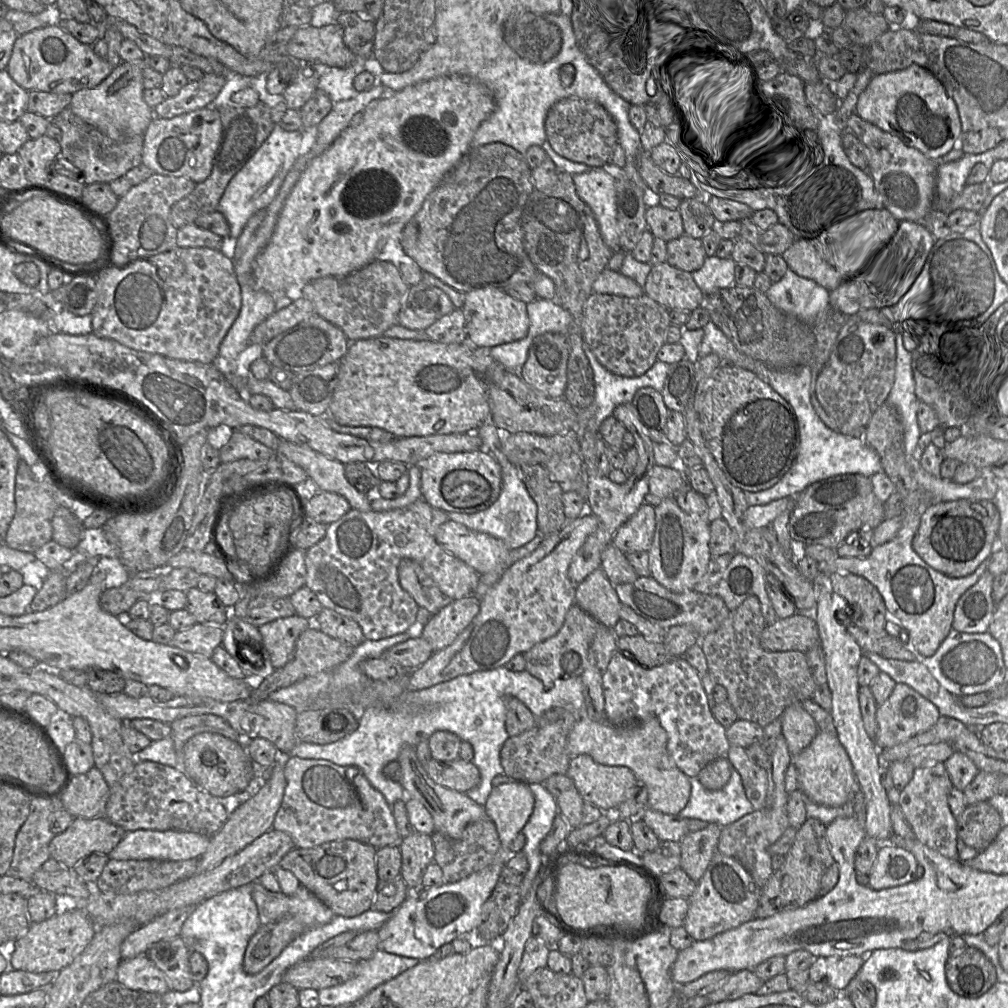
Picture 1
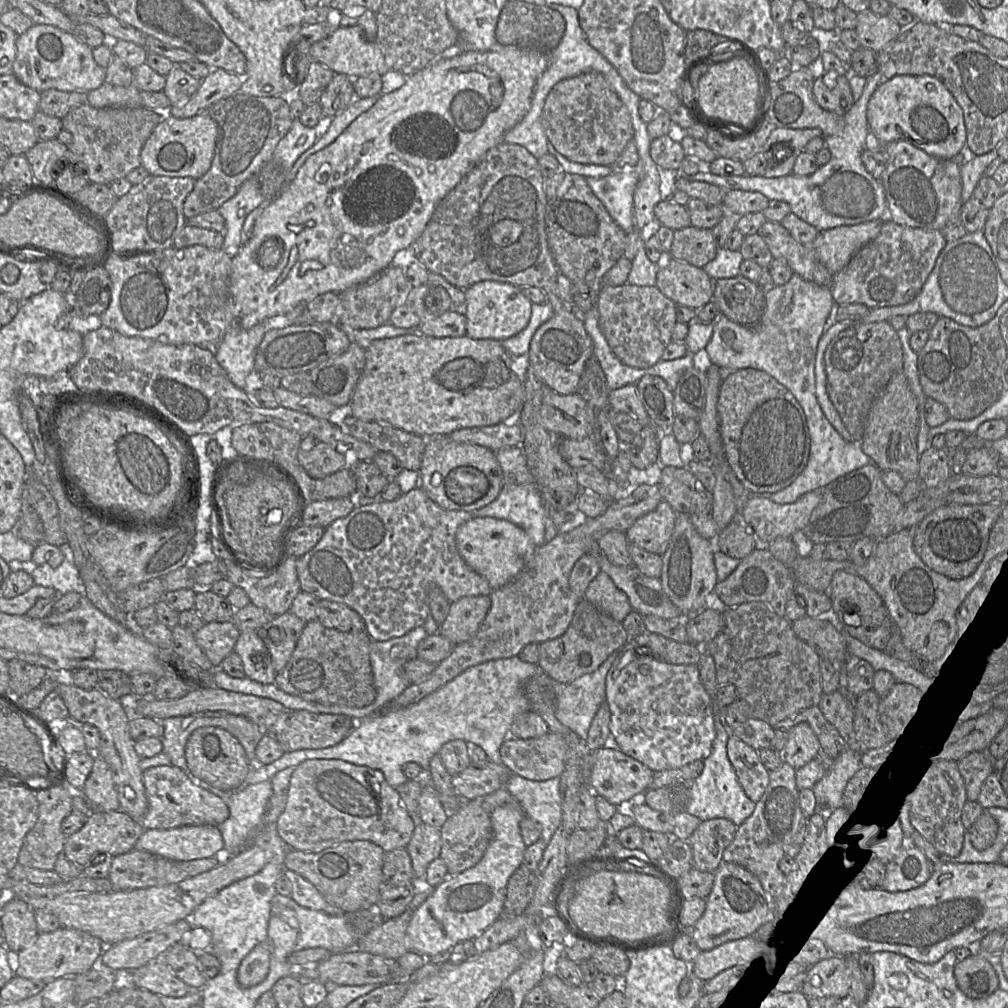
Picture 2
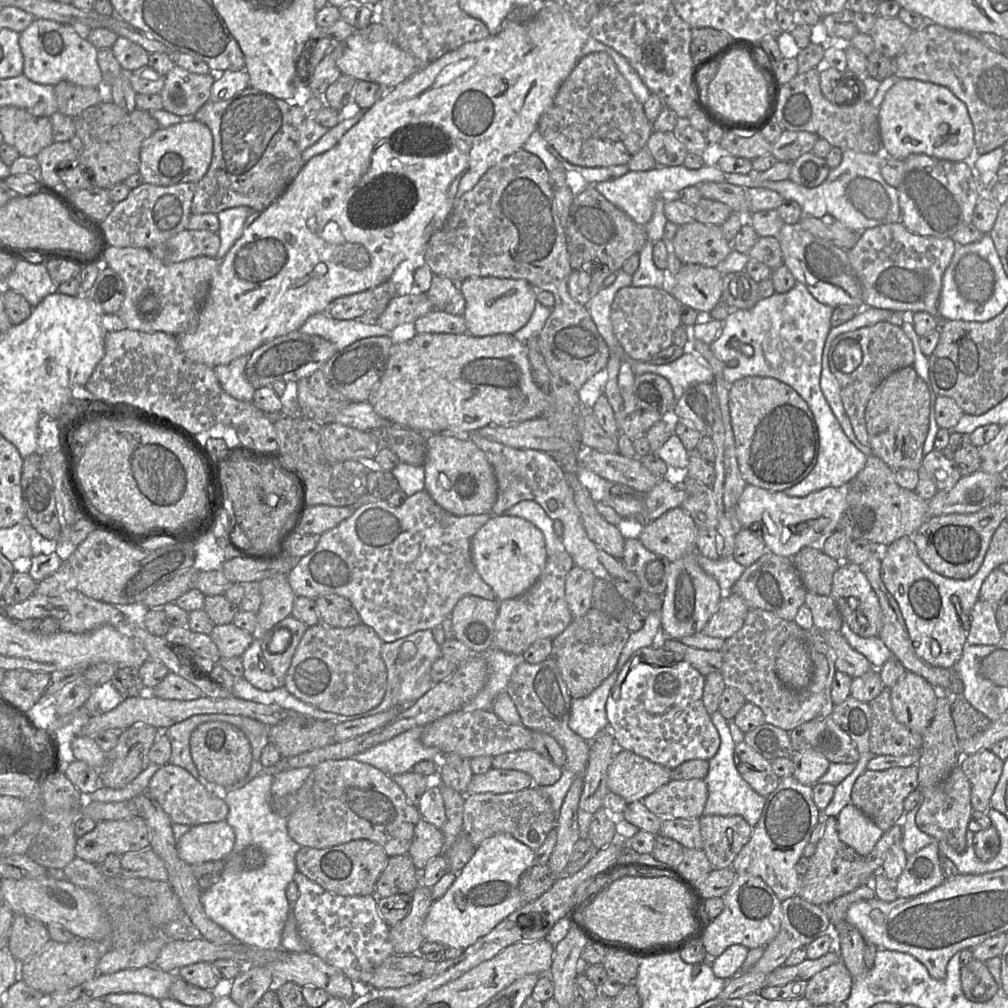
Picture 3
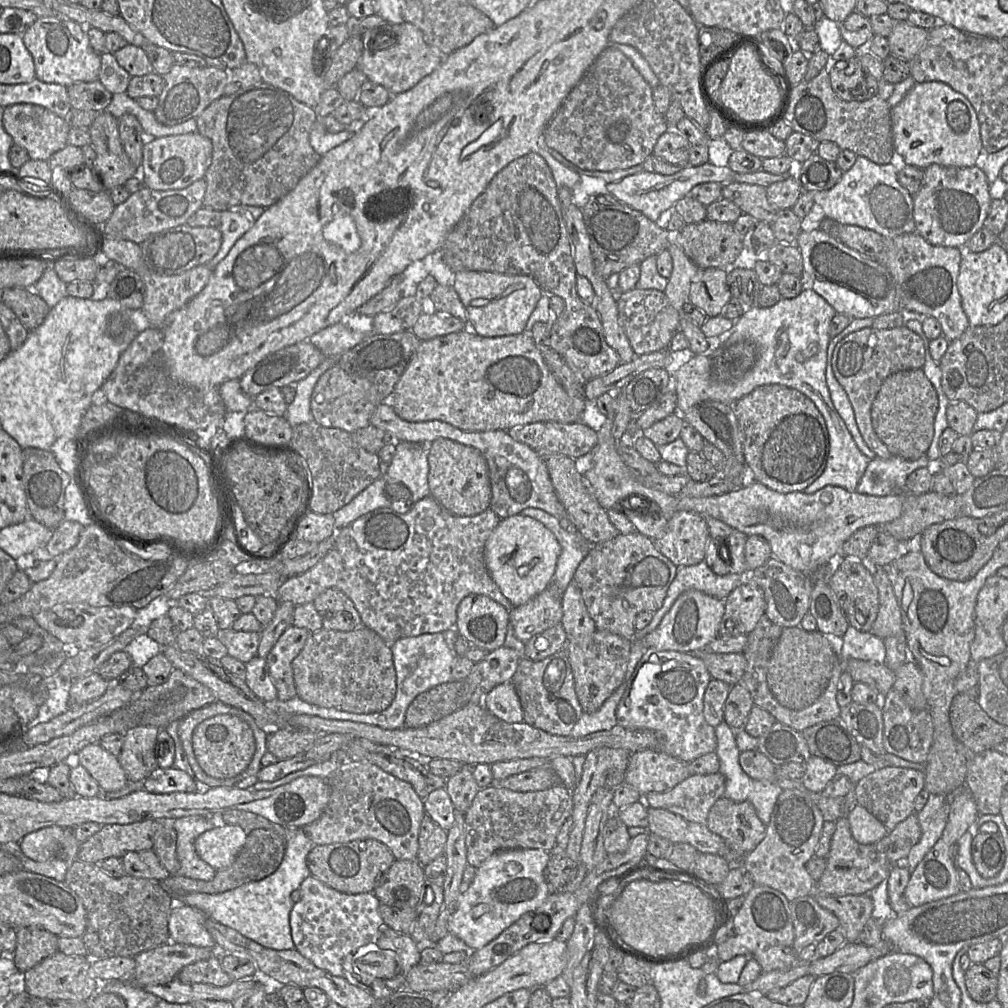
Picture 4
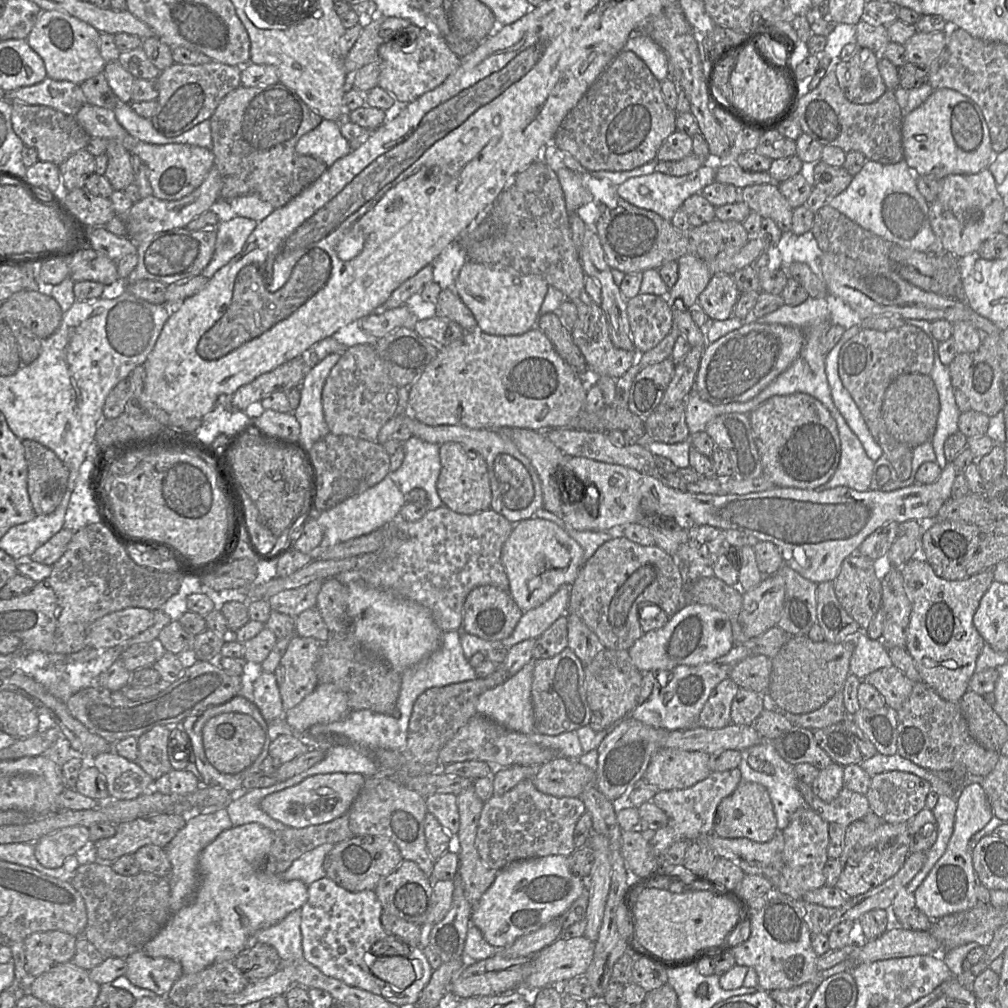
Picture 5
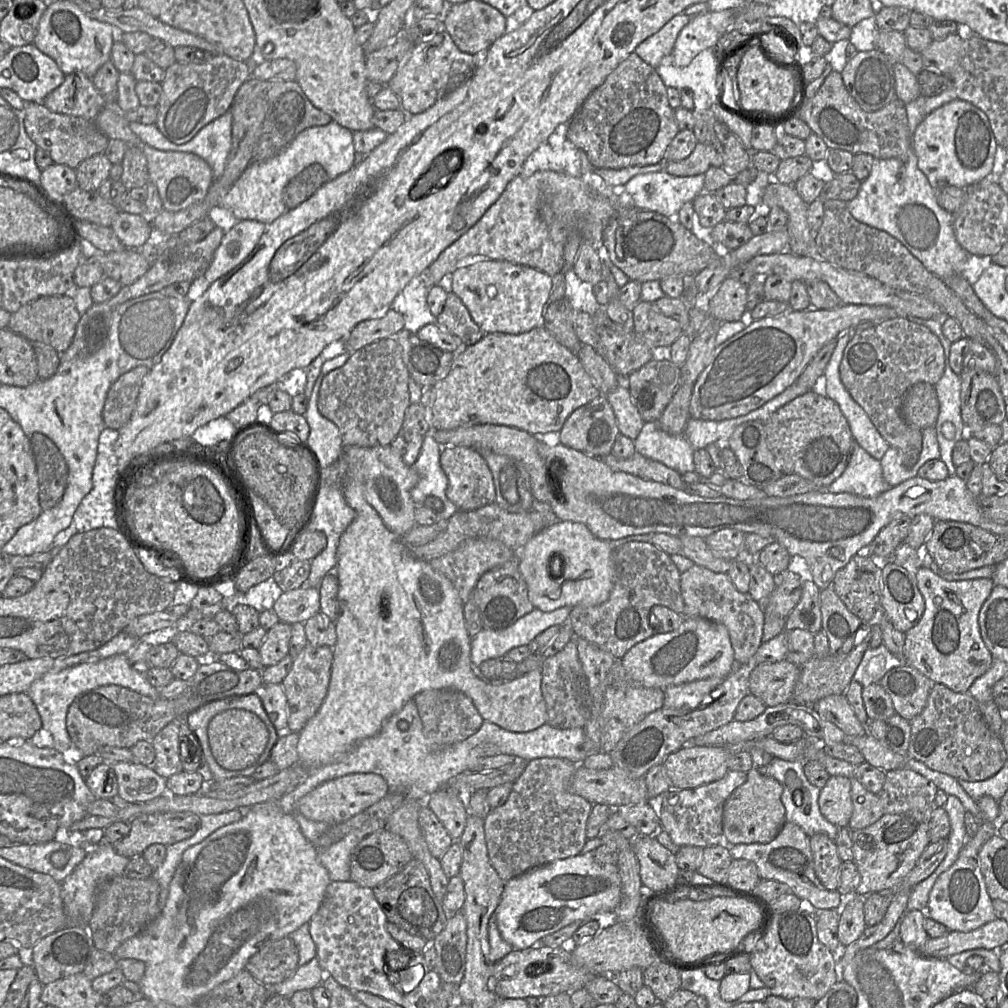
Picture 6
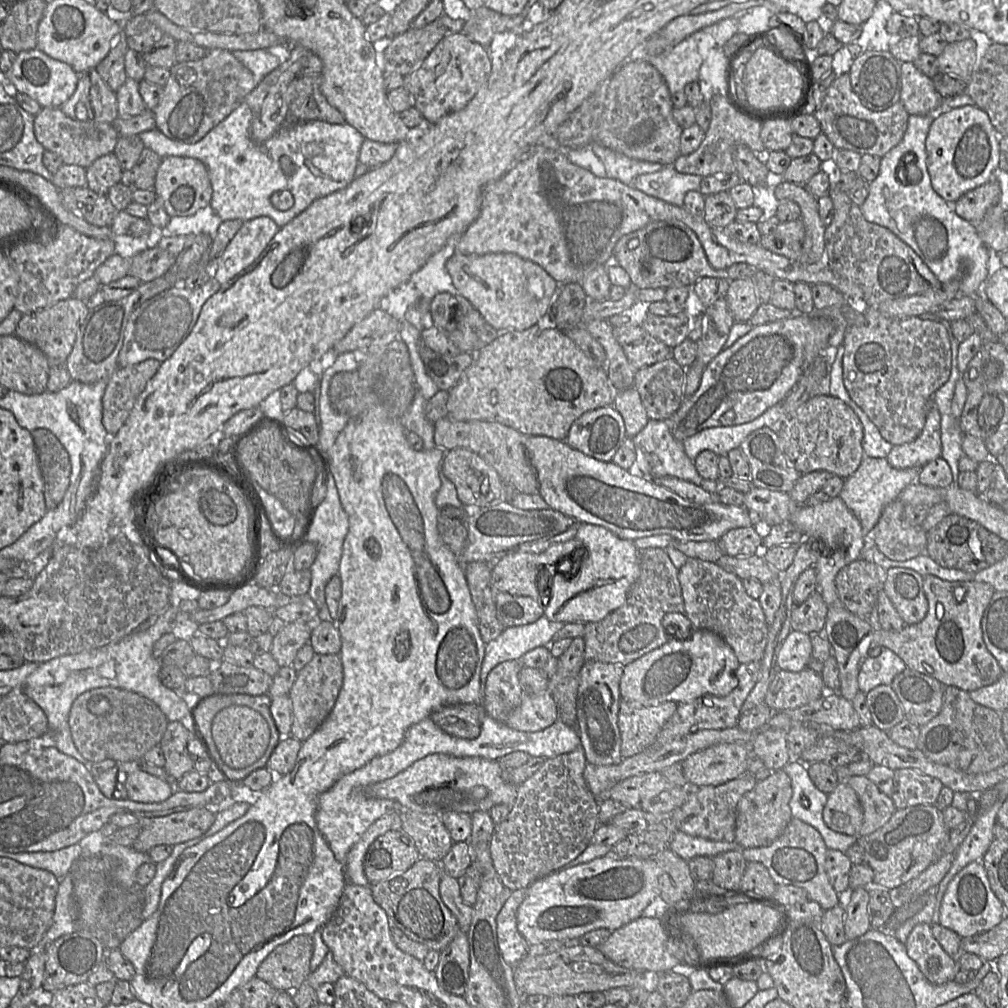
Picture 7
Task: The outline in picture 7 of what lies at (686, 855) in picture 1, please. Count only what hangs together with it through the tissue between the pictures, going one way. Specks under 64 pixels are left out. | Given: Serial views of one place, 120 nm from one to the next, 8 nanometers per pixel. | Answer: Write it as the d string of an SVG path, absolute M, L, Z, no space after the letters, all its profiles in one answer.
M782 770L772 771L763 781L745 793L737 804L735 841L741 848L758 848L771 845L792 820L790 799L793 795L790 777Z

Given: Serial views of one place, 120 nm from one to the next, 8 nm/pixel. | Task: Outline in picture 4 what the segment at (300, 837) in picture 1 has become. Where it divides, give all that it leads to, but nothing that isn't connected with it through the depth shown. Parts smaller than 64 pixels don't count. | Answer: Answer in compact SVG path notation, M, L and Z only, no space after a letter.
M353 760L342 762L326 780L330 787L327 806L318 819L301 828L316 845L375 839L385 844L396 860L417 859L419 830L426 812L423 799L409 783L399 780L374 764Z

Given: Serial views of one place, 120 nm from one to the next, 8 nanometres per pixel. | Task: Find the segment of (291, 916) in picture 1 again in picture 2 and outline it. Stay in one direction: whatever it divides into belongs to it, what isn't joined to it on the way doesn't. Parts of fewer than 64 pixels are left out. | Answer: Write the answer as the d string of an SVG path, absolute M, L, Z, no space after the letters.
M263 942L255 946L242 960L237 980L244 988L256 986L263 982L268 975L271 961L269 942Z

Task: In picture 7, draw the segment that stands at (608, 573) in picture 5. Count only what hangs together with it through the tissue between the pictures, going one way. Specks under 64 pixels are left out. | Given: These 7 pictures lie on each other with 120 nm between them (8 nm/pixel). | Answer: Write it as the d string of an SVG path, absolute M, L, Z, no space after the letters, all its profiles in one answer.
M639 549L640 574L631 586L626 601L597 622L585 623L584 661L600 661L626 666L663 644L670 636L662 626L666 613L684 613L685 606L678 570L665 549Z

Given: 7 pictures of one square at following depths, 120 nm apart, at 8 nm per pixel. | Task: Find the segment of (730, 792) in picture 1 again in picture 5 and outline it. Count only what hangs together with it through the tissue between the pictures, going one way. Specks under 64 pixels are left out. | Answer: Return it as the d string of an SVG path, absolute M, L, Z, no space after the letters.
M763 741L742 752L744 757L755 756L773 766L774 773L765 773L752 769L744 758L738 766L742 781L763 785L770 796L779 831L786 828L792 815L800 808L808 807L800 794L794 766L785 761L775 750L770 741Z

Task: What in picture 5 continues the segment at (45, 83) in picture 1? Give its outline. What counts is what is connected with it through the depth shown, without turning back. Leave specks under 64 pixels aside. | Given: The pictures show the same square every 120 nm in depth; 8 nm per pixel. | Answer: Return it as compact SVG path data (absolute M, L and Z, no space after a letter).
M49 10L41 13L27 37L27 43L43 60L48 78L80 85L105 68L106 61L99 50L100 34L91 25L66 12Z

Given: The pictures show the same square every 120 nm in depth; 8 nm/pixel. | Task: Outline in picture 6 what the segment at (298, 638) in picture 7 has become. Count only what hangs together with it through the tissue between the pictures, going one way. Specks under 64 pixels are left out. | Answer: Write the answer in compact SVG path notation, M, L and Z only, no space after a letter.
M280 620L266 631L266 636L258 649L264 668L277 664L288 655L290 637L291 625Z

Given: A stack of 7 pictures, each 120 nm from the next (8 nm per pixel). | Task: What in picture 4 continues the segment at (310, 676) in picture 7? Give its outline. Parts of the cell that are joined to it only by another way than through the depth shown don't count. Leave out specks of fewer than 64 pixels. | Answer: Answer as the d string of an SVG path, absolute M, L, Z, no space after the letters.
M291 625L281 634L266 657L277 698L281 701L297 696L292 661L298 656L309 636L307 629Z

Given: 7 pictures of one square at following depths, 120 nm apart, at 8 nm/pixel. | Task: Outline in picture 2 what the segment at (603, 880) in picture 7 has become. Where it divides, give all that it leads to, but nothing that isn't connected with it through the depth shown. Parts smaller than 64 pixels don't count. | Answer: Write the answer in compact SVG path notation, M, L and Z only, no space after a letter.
M518 802L492 811L493 839L483 858L475 866L443 880L414 911L405 936L408 951L432 956L450 950L461 941L480 936L501 916L508 880L521 866L527 848L520 832L523 816L524 812Z

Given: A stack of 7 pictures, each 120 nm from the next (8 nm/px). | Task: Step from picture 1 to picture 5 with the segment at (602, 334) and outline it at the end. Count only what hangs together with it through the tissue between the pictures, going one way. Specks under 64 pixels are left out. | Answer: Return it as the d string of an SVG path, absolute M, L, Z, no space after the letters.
M639 293L627 300L627 314L634 350L650 351L670 332L673 313L665 297Z

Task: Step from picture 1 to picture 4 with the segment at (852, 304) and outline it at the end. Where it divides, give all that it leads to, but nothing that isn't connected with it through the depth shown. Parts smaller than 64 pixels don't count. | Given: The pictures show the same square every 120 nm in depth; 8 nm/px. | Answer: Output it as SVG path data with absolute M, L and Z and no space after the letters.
M917 232L901 234L885 239L884 250L879 252L876 262L889 271L896 283L905 322L933 316L940 322L943 335L949 341L960 337L971 326L957 287L961 262L959 248L932 245Z

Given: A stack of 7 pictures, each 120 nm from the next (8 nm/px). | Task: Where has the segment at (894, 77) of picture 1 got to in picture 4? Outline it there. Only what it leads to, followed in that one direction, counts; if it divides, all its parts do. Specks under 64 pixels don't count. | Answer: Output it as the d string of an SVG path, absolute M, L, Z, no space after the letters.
M916 83L890 111L893 145L900 163L925 169L931 164L972 167L983 150L980 124L969 100L949 85Z

